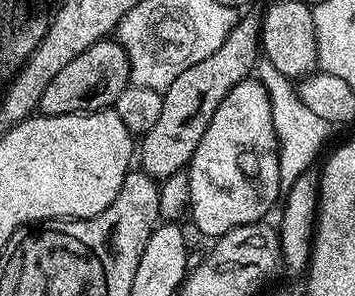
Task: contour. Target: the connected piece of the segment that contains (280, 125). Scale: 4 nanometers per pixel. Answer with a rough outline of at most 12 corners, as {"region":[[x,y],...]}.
{"region":[[265,61],[268,93],[287,189],[326,143],[324,124],[295,84]]}

